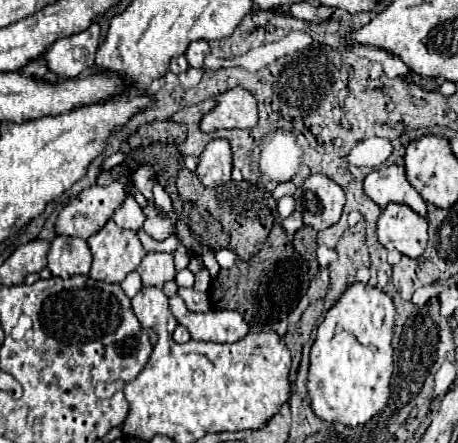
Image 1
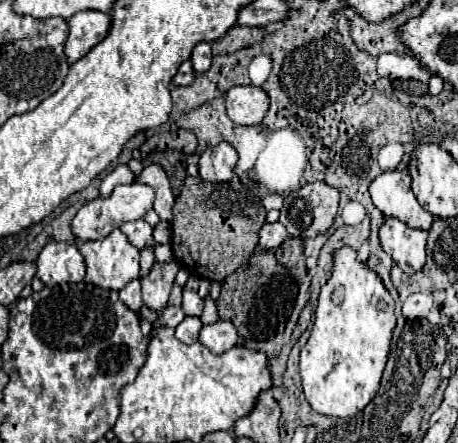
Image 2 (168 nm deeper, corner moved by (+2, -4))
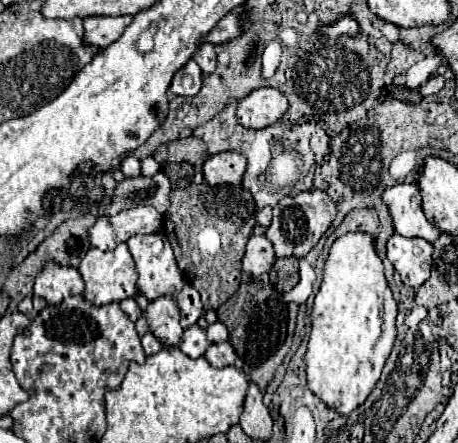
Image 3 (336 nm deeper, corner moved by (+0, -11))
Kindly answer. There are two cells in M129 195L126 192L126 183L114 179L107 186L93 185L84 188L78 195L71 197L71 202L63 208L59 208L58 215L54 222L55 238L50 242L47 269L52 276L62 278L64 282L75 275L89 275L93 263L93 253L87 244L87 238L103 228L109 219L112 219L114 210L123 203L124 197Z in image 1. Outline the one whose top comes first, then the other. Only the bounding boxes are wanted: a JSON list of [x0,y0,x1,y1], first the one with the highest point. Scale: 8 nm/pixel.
[[54,179,129,239],[46,235,93,283]]

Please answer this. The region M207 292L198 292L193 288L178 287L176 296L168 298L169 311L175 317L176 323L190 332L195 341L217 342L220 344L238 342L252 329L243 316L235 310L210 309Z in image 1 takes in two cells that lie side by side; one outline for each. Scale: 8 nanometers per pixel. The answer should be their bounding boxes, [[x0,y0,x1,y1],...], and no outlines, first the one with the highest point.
[[177,287,210,312],[168,295,252,344]]

